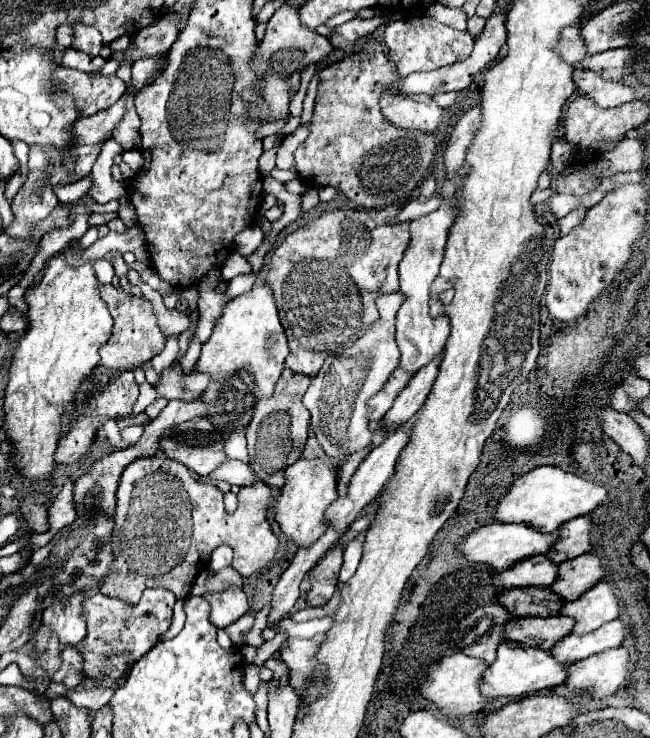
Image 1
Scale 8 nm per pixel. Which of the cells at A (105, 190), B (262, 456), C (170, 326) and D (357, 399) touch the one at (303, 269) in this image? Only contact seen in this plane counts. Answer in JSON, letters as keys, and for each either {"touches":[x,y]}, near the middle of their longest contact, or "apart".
{"A":"apart","B":{"touches":[298,372]},"C":"apart","D":{"touches":[361,336]}}

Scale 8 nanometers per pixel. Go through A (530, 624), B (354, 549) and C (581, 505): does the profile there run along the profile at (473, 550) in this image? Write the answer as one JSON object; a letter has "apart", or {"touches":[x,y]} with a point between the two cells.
{"A":"apart","B":"apart","C":{"touches":[526,525]}}

